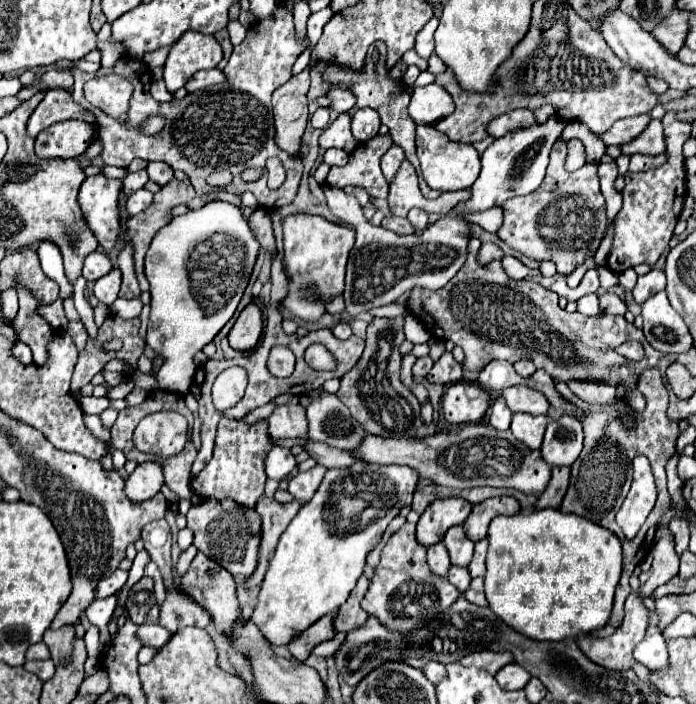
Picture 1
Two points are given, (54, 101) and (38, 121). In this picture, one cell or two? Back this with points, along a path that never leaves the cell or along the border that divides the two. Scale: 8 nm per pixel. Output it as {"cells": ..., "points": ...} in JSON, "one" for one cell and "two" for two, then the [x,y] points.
{"cells":"one","points":[[42,109]]}

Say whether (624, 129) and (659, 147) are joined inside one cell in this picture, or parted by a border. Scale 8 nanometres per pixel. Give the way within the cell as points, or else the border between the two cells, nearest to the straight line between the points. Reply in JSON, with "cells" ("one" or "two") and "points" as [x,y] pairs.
{"cells":"two","points":[[622,146],[629,144],[631,140],[634,140],[634,137],[644,132],[652,120]]}

